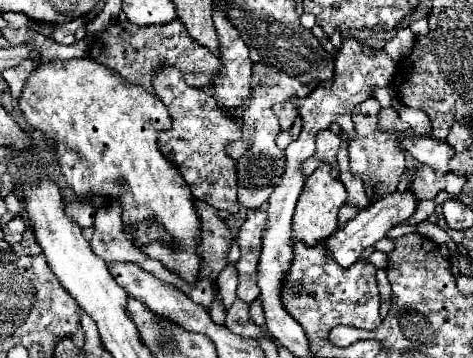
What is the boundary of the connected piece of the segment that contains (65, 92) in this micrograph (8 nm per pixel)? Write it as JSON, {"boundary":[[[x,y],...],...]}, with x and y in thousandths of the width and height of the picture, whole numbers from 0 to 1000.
{"boundary":[[[186,159],[80,176],[38,288],[55,338],[80,372],[114,383],[118,444],[156,539],[169,550],[186,539],[233,556],[249,550],[262,584],[262,628],[330,606],[355,656],[368,662],[372,690],[330,673],[300,690],[300,707],[342,729],[351,751],[414,796],[423,751],[414,684],[427,645],[402,528],[385,511],[376,472],[334,416],[334,366],[364,355],[347,288]]]}

